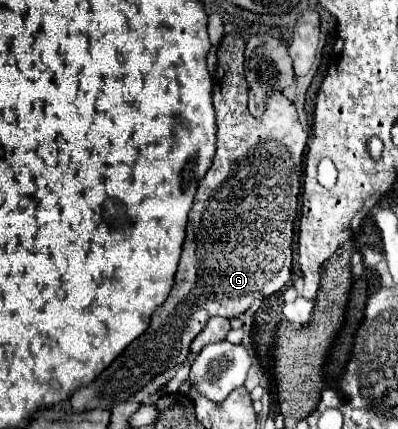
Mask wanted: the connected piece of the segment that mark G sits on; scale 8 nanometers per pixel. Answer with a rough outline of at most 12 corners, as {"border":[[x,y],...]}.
{"border":[[245,40],[217,48],[217,152],[169,298],[75,412],[183,364],[211,316],[291,278],[309,132],[247,110]]}

